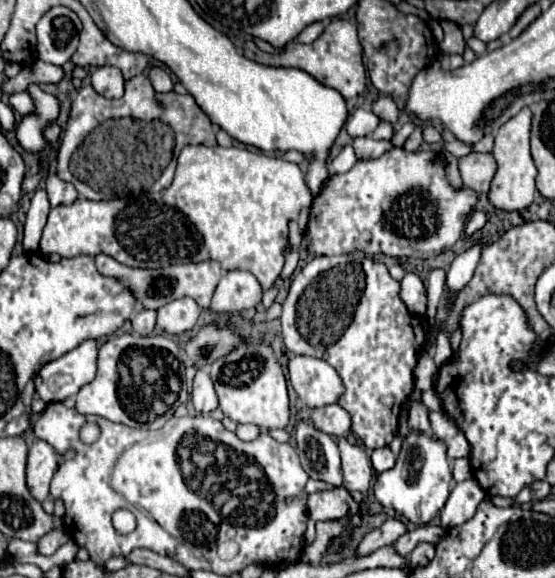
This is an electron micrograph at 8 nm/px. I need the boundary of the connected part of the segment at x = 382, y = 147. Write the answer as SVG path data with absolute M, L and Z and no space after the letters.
M358 137L352 145L358 159L376 159L392 147L390 141L376 141L372 137Z

